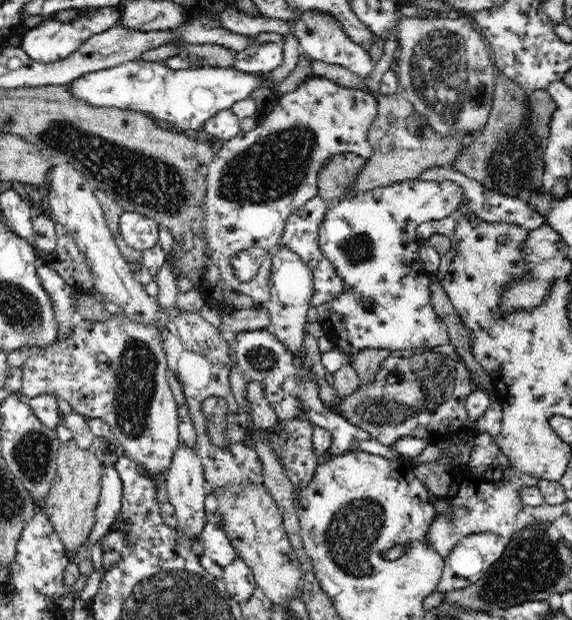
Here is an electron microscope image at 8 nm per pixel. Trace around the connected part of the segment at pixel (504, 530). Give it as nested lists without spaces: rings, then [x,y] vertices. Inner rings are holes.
[[[496,462],[483,473],[474,473],[466,467],[460,468],[444,497],[449,504],[450,514],[446,516],[436,514],[436,520],[428,530],[428,543],[432,544],[432,549],[436,550],[438,555],[446,559],[463,538],[472,534],[490,532],[500,537],[510,537],[516,528],[518,514],[523,511],[520,490],[524,486],[536,487],[538,482],[540,482],[538,477],[516,472],[516,469],[498,465]]]

